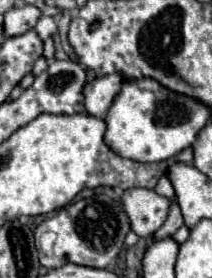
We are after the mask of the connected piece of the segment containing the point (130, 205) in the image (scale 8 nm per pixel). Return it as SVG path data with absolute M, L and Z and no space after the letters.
M127 189L121 195L125 213L131 219L131 231L135 231L143 239L149 239L165 223L169 205L173 201L175 199L167 199L157 195L155 191L145 189Z

